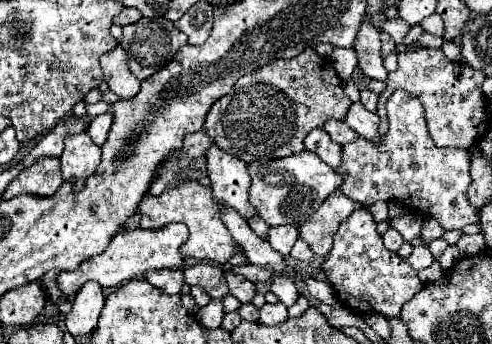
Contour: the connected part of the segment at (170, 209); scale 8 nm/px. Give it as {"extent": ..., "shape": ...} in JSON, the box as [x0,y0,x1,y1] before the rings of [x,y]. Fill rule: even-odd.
{"extent":[138,180,240,264],"shape":[[[186,180],[174,188],[166,188],[164,194],[160,196],[146,194],[138,206],[140,228],[162,228],[170,222],[184,222],[190,228],[190,238],[188,238],[188,246],[184,248],[184,256],[226,264],[228,258],[236,250],[240,250],[240,246],[234,244],[228,228],[220,218],[220,210],[222,210],[222,204],[214,202],[212,190],[192,180]]]}

